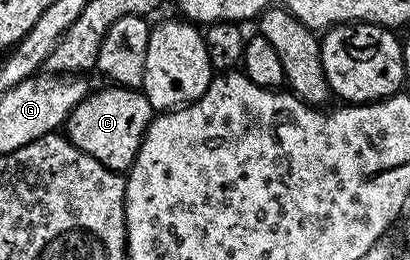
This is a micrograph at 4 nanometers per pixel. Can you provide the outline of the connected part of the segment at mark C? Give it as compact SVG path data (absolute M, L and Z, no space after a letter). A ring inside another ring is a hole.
M106 87L87 92L86 98L68 115L64 136L80 151L92 155L104 167L115 171L129 170L140 151L140 143L150 126L156 110L150 106L141 89Z

